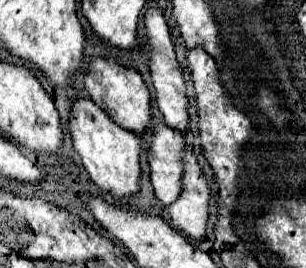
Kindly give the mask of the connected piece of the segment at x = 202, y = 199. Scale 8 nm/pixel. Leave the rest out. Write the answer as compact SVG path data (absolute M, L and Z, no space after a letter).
M186 139L184 157L182 157L182 161L184 161L184 181L182 181L184 193L168 207L168 213L170 213L170 219L176 229L198 239L206 233L210 187L196 163L196 157L190 153L190 145L192 143Z

